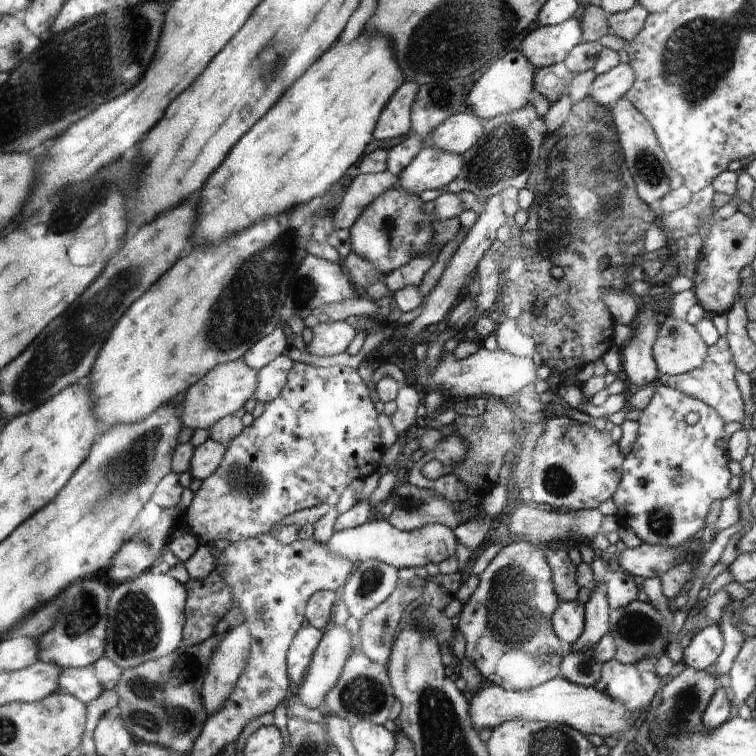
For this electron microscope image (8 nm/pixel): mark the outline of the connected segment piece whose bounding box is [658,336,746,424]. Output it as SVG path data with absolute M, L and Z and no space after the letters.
M721 336L715 345L708 347L706 362L700 368L678 376L660 375L658 382L668 387L674 387L694 399L707 403L714 410L718 410L720 416L728 422L741 422L744 424L746 422L744 402L736 382L736 370L737 366L728 340L725 336Z

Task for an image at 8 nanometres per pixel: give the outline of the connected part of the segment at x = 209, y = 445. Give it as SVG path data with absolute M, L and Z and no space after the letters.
M209 437L203 444L195 448L189 470L192 478L206 480L219 469L226 454L227 445Z

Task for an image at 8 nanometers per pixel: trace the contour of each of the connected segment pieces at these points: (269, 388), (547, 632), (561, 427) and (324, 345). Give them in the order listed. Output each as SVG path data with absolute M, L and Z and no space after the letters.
M284 352L259 370L259 386L254 395L260 404L270 404L279 395L294 363Z
M512 540L479 574L476 590L462 606L458 630L466 640L466 658L476 664L487 683L508 691L535 689L551 678L560 676L560 663L567 649L552 630L552 617L560 603L552 569L543 549L530 542Z
M560 415L548 418L548 422L543 426L544 432L537 440L532 468L530 468L531 500L548 510L576 512L582 509L598 508L604 500L614 496L621 481L620 466L623 464L622 450L618 442L613 440L611 433L604 434L603 431L597 431L595 426Z
M321 319L313 328L313 338L307 344L307 351L318 356L334 356L346 352L354 340L357 330L346 321Z

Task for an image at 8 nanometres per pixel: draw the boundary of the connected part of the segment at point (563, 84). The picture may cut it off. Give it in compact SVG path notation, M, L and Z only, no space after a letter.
M563 62L537 69L533 82L533 92L543 94L552 105L567 94L566 89L575 73L576 71L568 69Z

